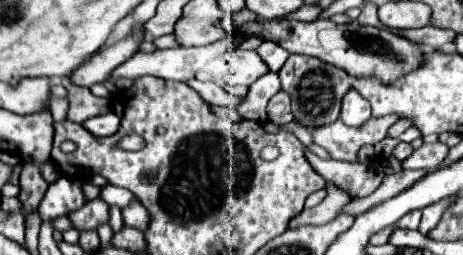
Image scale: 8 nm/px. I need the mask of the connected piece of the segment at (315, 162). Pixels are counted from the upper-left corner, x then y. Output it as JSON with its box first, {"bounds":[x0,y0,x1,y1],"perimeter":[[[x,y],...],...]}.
{"bounds":[306,149,384,199],"perimeter":[[[306,149],[306,157],[310,165],[328,181],[336,179],[350,197],[360,199],[370,195],[378,189],[384,179],[384,169],[378,161],[372,163],[350,163],[350,161],[336,161],[336,159],[320,159],[318,155]]]}

